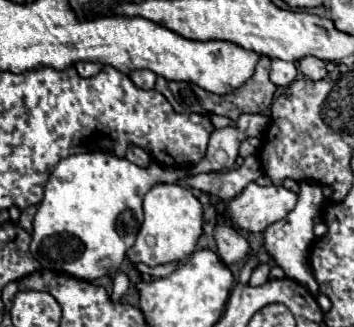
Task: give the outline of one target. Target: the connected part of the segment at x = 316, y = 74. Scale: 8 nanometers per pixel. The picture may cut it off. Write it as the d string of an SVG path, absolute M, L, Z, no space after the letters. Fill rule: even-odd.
M305 56L305 58L301 58L301 60L299 60L299 70L301 70L307 78L311 78L311 80L321 80L321 78L325 78L325 74L327 74L325 62L319 60L319 58L315 58L315 56Z

